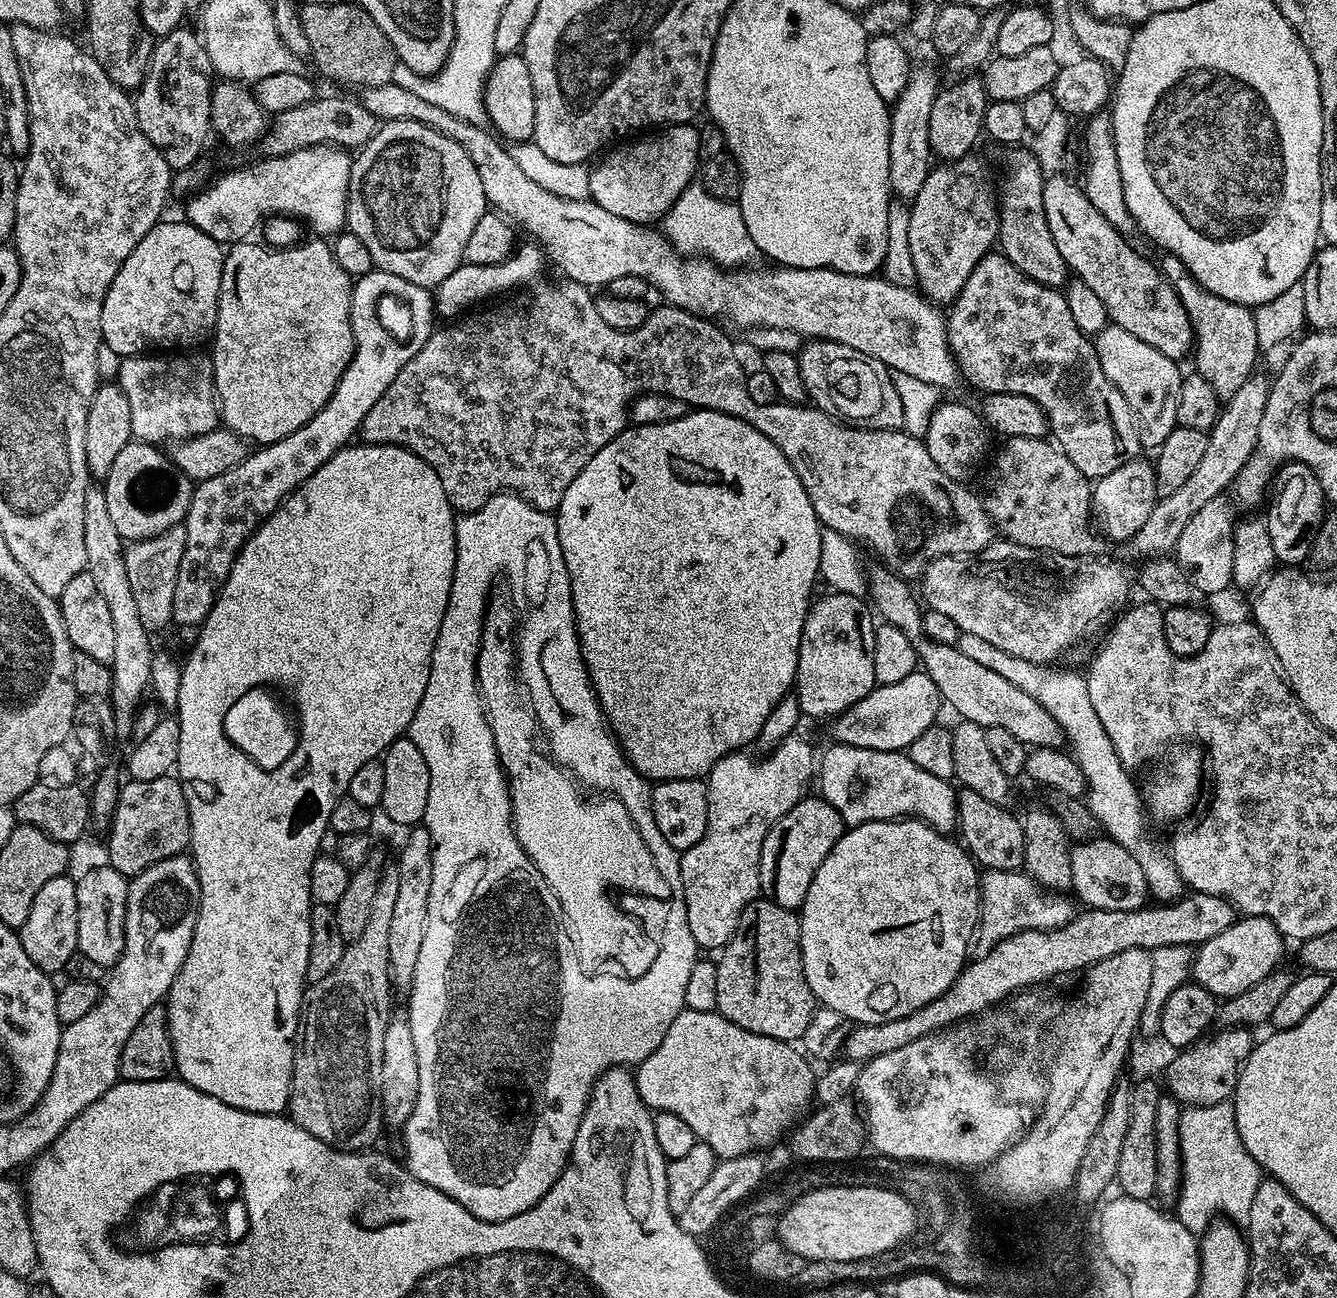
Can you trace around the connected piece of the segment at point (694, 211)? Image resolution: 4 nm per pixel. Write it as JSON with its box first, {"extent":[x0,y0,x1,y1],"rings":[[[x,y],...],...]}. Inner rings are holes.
{"extent":[662,182,758,269],"rings":[[[693,182],[674,202],[670,211],[662,217],[663,235],[685,254],[699,254],[725,269],[748,266],[757,259],[758,253],[754,242],[746,231],[746,222],[742,222],[742,210],[739,203],[719,200],[706,191],[703,184]]]}

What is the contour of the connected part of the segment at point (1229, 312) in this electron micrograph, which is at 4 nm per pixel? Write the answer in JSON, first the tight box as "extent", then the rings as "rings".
{"extent":[1158,254,1262,398],"rings":[[[1168,254],[1164,261],[1159,261],[1158,267],[1166,279],[1174,286],[1180,296],[1180,301],[1186,306],[1186,314],[1190,318],[1192,328],[1196,331],[1194,341],[1195,371],[1222,398],[1233,396],[1257,371],[1256,355],[1261,355],[1262,349],[1258,342],[1258,328],[1255,325],[1255,314],[1249,305],[1230,302],[1226,298],[1218,298],[1218,294],[1210,294],[1196,279],[1188,273],[1188,268],[1177,258]]]}

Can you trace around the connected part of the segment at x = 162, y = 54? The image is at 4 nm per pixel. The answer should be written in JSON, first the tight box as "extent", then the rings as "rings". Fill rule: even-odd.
{"extent":[134,26,214,170],"rings":[[[181,26],[170,34],[159,37],[153,43],[148,73],[134,96],[136,117],[142,134],[146,134],[146,138],[150,138],[154,146],[158,146],[162,158],[166,158],[166,162],[173,170],[188,168],[201,159],[200,151],[203,150],[212,127],[211,96],[214,84],[213,81],[208,81],[208,72],[210,76],[213,67],[210,54],[206,54],[203,39],[193,32],[187,26]]]}

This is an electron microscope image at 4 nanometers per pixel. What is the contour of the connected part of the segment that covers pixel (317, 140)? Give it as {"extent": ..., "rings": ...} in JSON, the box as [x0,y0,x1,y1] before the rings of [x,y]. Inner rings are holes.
{"extent":[263,95,378,156],"rings":[[[317,95],[316,99],[306,102],[306,106],[297,106],[295,110],[275,113],[270,124],[270,131],[263,137],[264,152],[269,156],[285,156],[294,150],[302,150],[306,146],[318,146],[319,144],[335,144],[337,148],[345,150],[359,150],[365,142],[376,133],[378,121],[370,110],[359,99],[351,100],[348,96],[324,96]]]}

